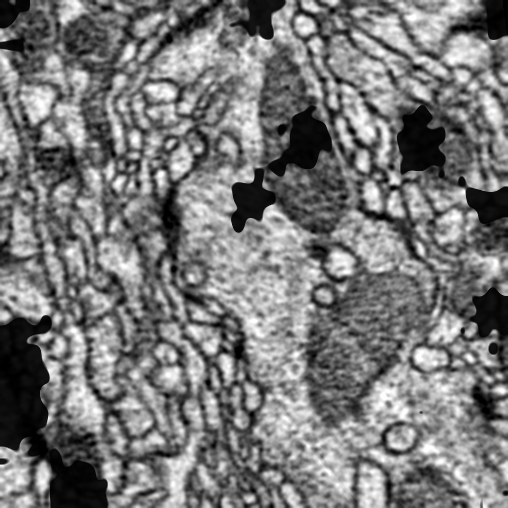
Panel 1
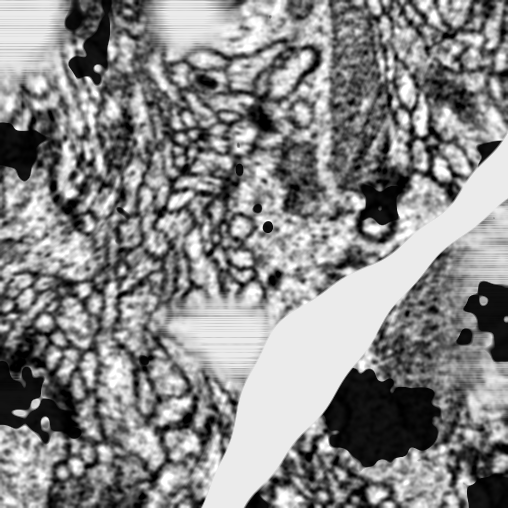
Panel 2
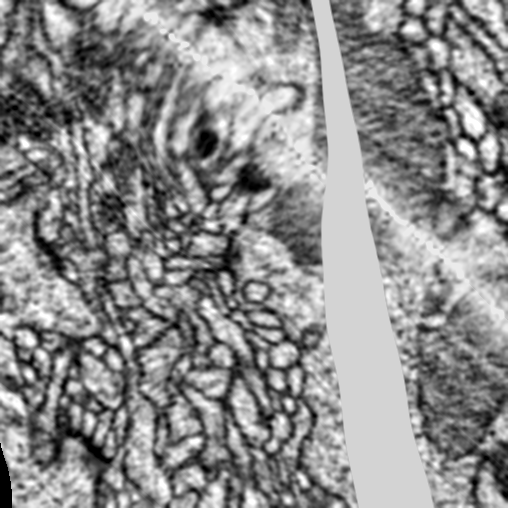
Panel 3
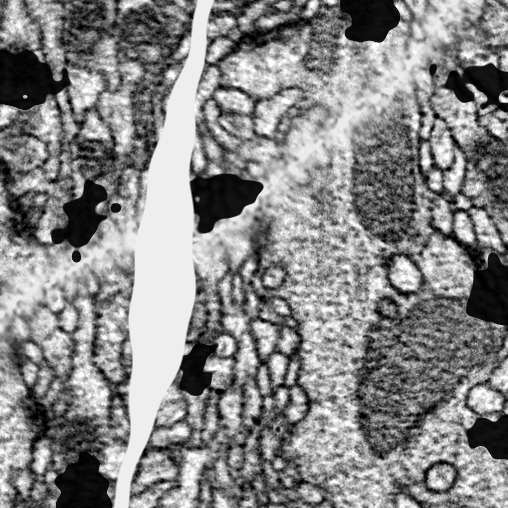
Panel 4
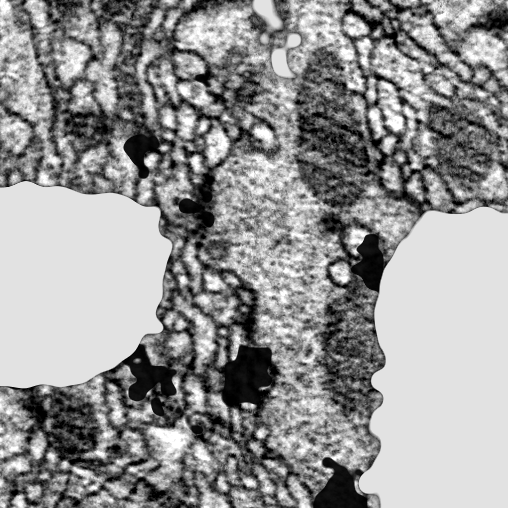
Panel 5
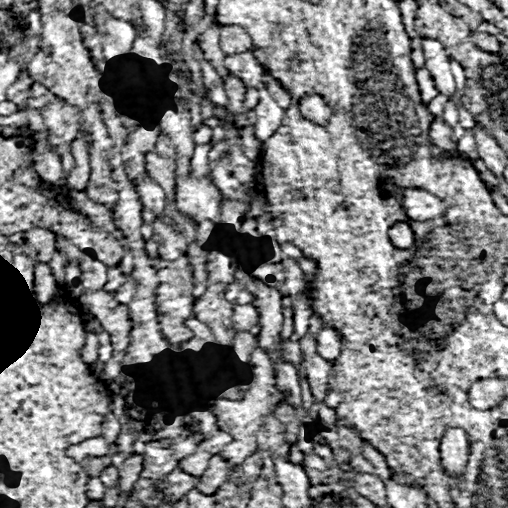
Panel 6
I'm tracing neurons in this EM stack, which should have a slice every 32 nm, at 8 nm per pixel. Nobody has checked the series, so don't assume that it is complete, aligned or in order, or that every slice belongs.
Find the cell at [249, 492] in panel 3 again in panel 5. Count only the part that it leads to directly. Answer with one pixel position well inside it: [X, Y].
[216, 507]

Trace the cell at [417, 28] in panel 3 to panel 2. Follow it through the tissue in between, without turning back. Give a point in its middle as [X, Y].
[374, 4]

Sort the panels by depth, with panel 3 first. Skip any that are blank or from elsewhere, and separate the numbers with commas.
3, 2, 4, 1, 5, 6

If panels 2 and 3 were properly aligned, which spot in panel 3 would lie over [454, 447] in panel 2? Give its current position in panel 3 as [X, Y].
[476, 460]

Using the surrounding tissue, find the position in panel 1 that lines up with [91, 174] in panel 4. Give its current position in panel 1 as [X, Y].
[51, 182]

